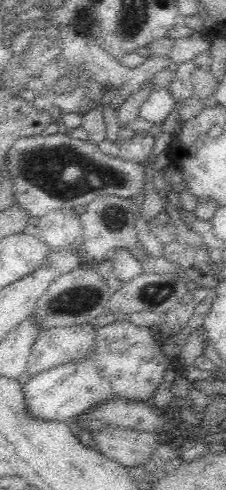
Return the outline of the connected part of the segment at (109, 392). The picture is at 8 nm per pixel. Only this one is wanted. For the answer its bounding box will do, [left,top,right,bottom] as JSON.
[22,319,169,422]

